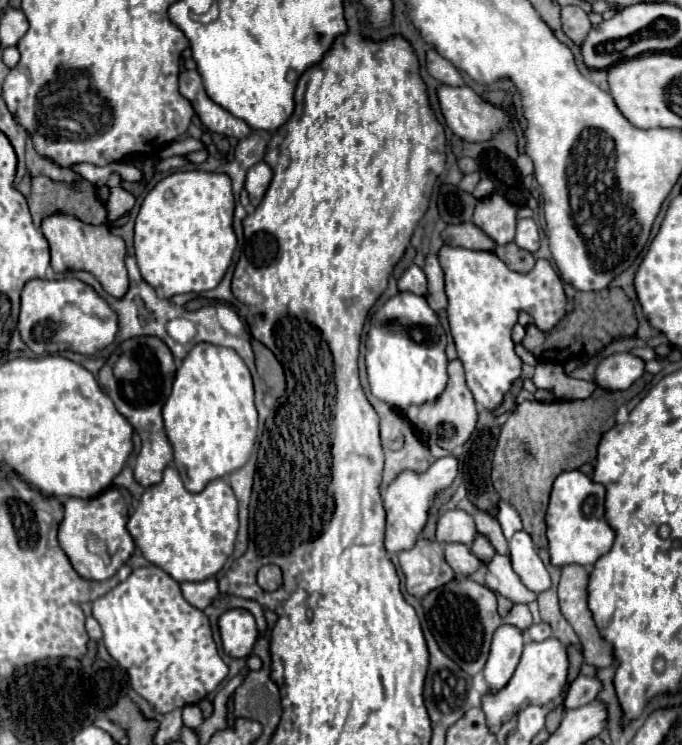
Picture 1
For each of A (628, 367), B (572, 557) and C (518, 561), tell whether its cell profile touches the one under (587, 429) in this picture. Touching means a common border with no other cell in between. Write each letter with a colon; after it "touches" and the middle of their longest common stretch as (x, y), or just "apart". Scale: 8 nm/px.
A: touches (613, 390)
B: touches (548, 503)
C: touches (530, 537)

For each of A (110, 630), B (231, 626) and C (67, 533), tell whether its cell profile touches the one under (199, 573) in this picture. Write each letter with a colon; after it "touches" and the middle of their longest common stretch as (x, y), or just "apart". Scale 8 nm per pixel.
A: touches (166, 572)
B: apart
C: touches (127, 528)

